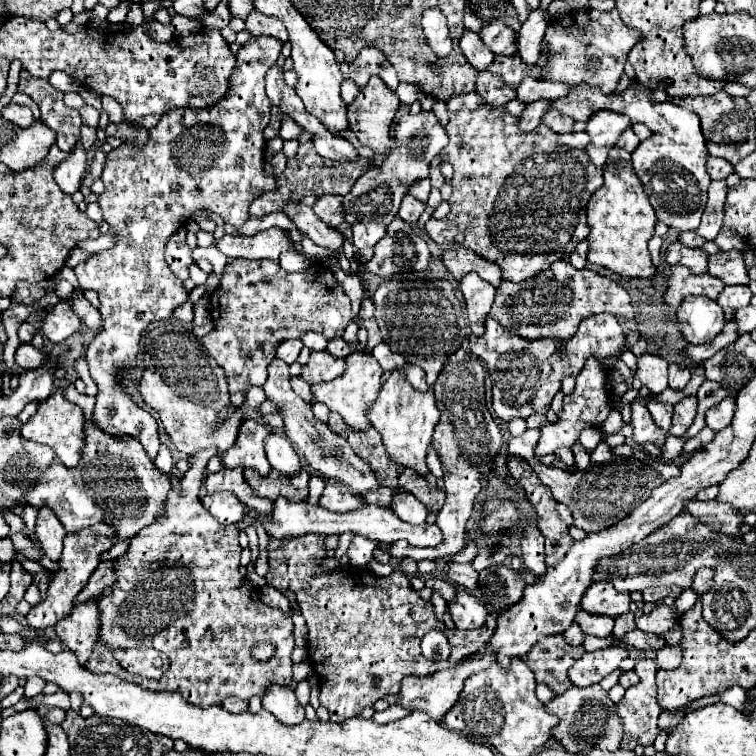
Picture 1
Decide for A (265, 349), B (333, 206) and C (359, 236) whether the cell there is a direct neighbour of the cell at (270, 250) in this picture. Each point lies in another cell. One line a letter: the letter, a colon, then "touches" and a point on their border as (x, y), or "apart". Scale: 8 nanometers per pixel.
A: touches (254, 259)
B: apart
C: apart

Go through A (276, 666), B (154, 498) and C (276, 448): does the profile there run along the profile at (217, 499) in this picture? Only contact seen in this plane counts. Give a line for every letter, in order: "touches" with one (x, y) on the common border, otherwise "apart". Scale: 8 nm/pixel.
A: touches (213, 515)
B: apart
C: apart

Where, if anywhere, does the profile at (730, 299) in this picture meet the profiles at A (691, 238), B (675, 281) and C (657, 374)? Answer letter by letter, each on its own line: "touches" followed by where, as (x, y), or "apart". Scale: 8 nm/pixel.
A: apart
B: touches (720, 291)
C: apart

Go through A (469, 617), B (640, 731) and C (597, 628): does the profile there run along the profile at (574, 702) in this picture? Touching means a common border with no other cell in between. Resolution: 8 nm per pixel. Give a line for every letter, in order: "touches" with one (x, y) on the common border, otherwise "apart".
A: apart
B: touches (620, 722)
C: apart

